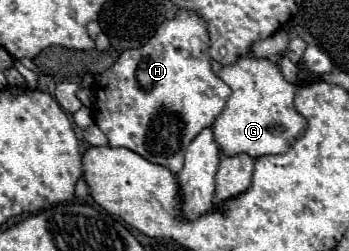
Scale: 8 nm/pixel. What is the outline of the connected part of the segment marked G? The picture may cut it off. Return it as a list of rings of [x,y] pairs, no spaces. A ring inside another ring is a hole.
[[[240,57],[232,65],[224,65],[216,73],[232,93],[226,99],[224,111],[216,117],[212,131],[214,141],[220,147],[220,155],[234,157],[248,153],[250,157],[262,155],[280,155],[286,153],[294,141],[304,133],[306,121],[294,109],[294,91],[296,85],[284,81],[276,63],[256,57]]]

